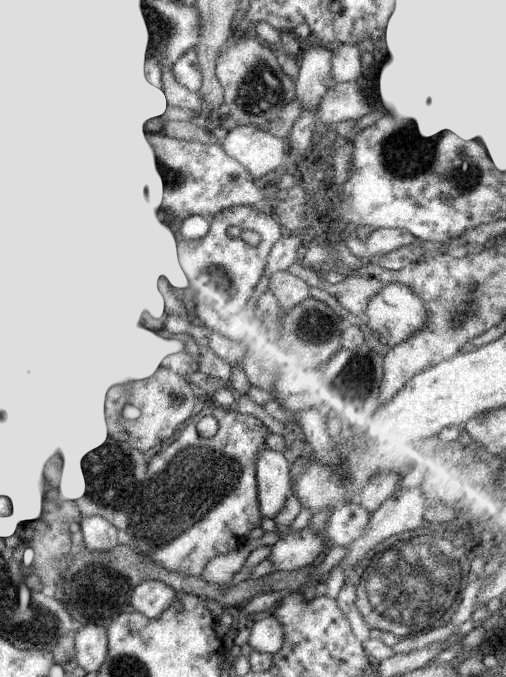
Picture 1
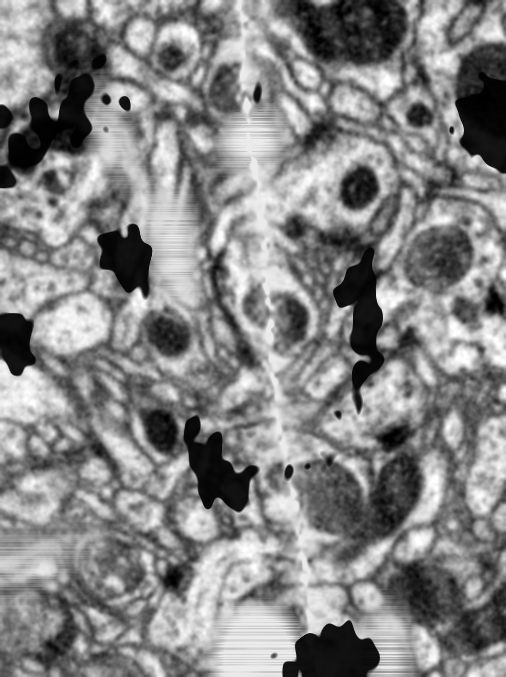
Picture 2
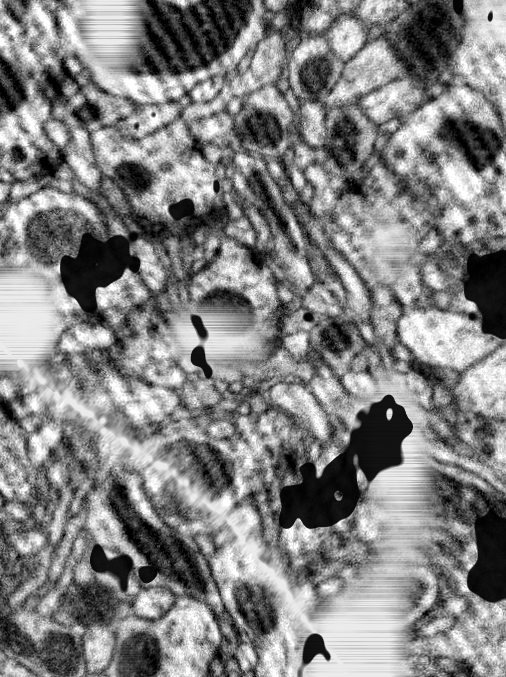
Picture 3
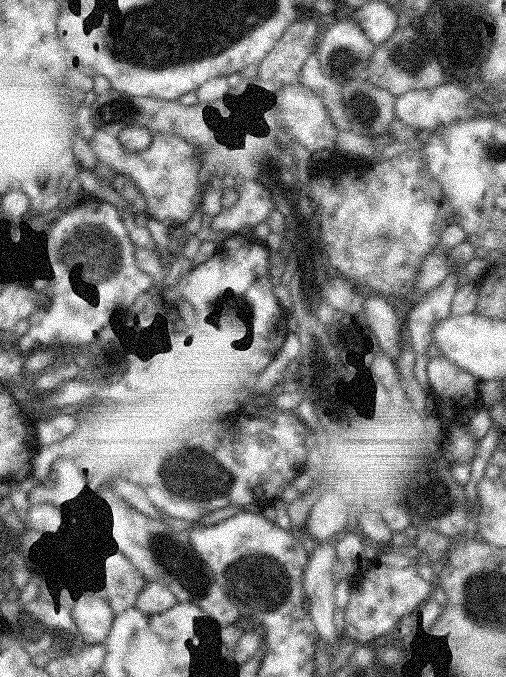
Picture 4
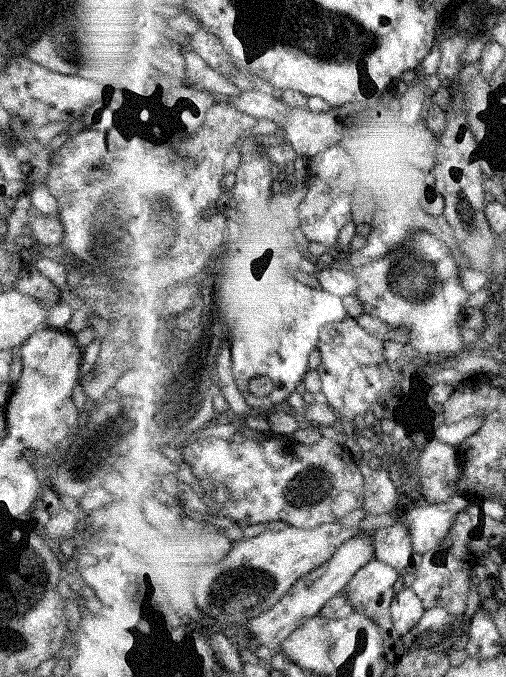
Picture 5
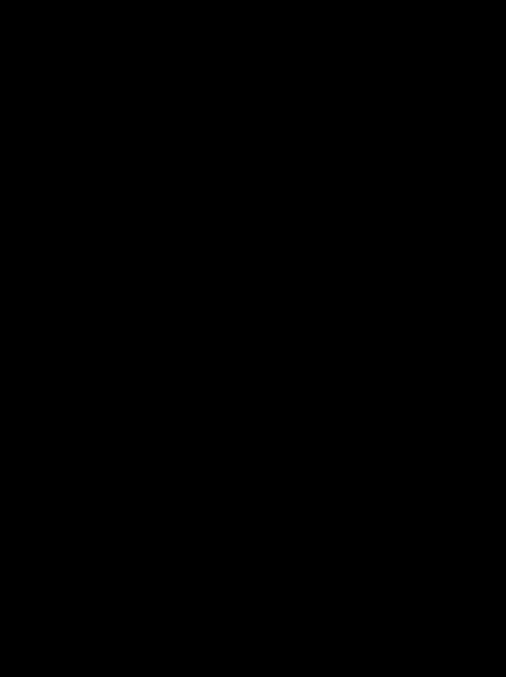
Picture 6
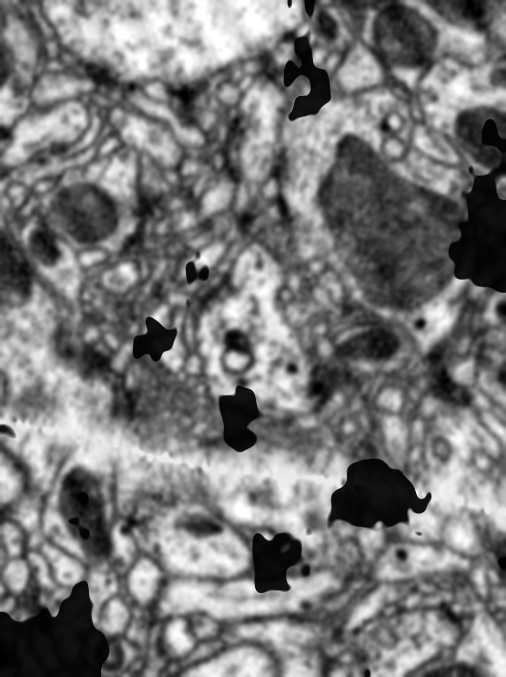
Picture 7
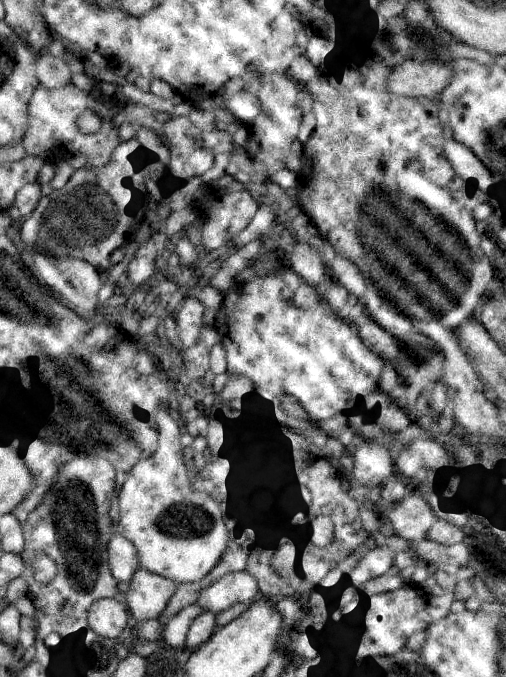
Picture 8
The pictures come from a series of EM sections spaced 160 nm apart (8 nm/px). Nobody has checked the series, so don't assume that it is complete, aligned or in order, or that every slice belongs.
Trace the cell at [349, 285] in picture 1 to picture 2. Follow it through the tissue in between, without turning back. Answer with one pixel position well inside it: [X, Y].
[104, 282]

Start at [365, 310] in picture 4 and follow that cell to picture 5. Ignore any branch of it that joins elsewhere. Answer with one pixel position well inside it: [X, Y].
[115, 358]

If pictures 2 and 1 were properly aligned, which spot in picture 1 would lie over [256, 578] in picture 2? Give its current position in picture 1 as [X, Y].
[256, 606]

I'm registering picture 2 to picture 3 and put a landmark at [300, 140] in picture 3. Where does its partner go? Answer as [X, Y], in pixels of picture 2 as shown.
[184, 113]

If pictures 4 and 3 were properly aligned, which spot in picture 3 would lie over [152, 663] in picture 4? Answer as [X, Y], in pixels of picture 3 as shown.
[163, 670]

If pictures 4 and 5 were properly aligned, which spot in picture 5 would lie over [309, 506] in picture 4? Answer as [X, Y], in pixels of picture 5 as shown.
[190, 517]

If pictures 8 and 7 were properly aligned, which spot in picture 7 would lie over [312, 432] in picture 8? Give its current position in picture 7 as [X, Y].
[310, 435]

